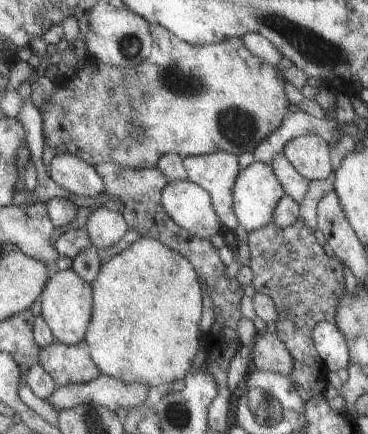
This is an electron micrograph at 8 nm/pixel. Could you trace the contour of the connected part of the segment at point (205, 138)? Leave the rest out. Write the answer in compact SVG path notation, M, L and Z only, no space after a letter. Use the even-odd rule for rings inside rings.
M149 23L149 33L151 36L150 54L136 66L124 68L121 66L108 66L103 62L84 63L82 68L75 71L72 79L65 79L61 83L56 83L56 89L52 93L52 97L44 103L42 111L42 125L44 126L44 144L50 149L54 149L55 154L68 153L82 159L84 162L92 166L98 164L110 163L112 166L131 169L156 168L158 161L167 154L174 153L182 157L200 156L201 154L212 154L216 151L229 152L239 156L245 152L253 152L254 149L267 137L275 131L283 118L289 113L288 107L292 107L283 91L283 85L287 81L283 79L280 71L276 66L262 63L260 59L256 59L242 46L241 39L229 38L218 44L209 44L204 46L194 46L176 38L170 31L164 29L157 24ZM129 126L137 126L139 128L140 139L131 134Z

